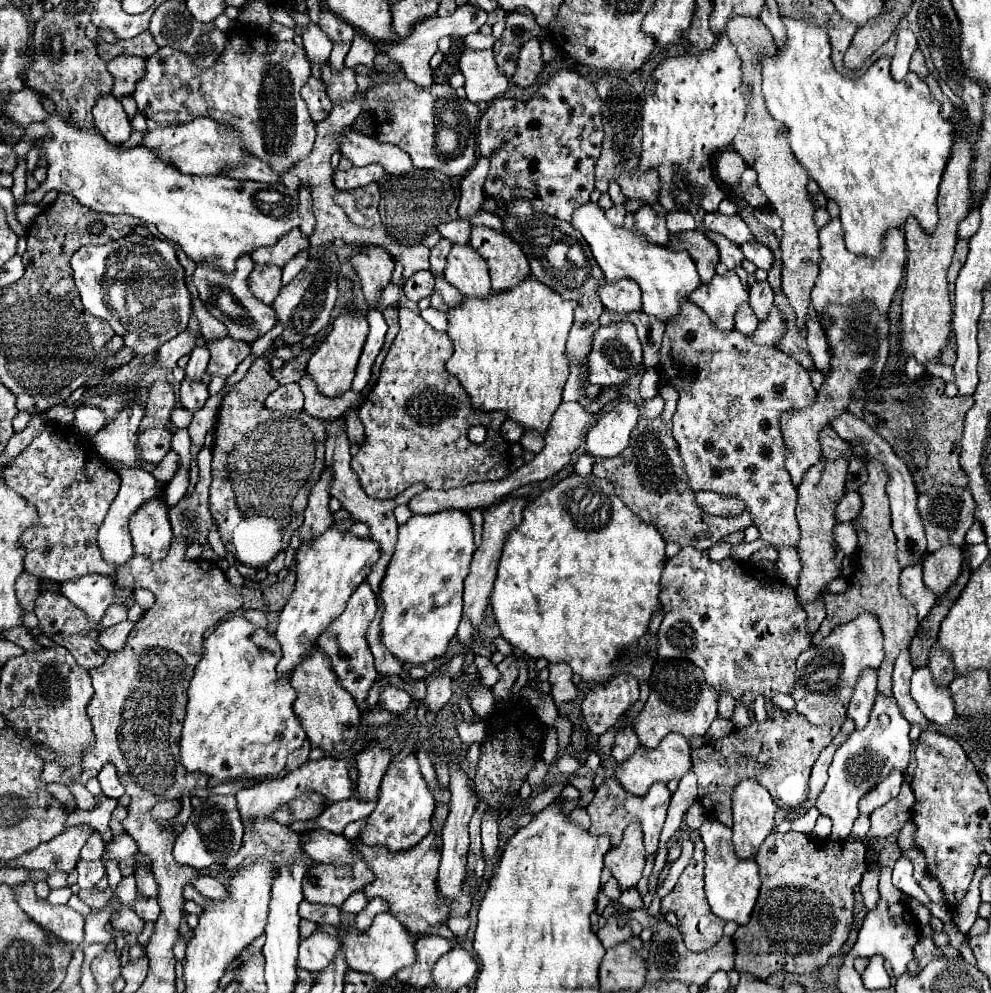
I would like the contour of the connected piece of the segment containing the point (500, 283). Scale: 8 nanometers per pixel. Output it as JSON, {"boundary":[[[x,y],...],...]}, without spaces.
{"boundary":[[[473,226],[469,244],[487,262],[491,286],[495,292],[511,290],[531,276],[527,256],[519,248],[519,244],[515,244],[501,232],[485,226]]]}

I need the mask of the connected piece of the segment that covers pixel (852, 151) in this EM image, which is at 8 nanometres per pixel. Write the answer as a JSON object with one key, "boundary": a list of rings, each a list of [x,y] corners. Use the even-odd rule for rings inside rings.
{"boundary":[[[783,18],[783,24],[787,26],[787,44],[785,48],[777,50],[775,56],[771,58],[763,58],[761,64],[763,64],[763,94],[765,94],[765,102],[767,102],[767,110],[769,114],[779,120],[781,124],[787,126],[787,132],[789,132],[789,144],[791,144],[791,150],[797,158],[799,164],[803,164],[803,168],[809,172],[809,176],[819,184],[821,192],[833,200],[837,206],[839,206],[839,218],[841,218],[841,226],[843,226],[843,232],[845,232],[845,244],[847,244],[847,250],[853,252],[853,254],[859,254],[859,256],[869,256],[869,258],[877,258],[885,244],[883,244],[883,238],[887,234],[887,230],[891,228],[901,228],[905,224],[905,220],[909,216],[917,218],[917,222],[921,224],[921,228],[931,234],[931,230],[935,230],[937,226],[937,210],[935,210],[935,204],[937,204],[937,192],[939,192],[939,182],[941,182],[941,176],[943,176],[943,170],[947,166],[947,160],[951,156],[951,150],[953,150],[953,138],[955,138],[955,126],[951,120],[945,120],[941,114],[939,114],[939,102],[931,96],[927,84],[923,80],[917,78],[917,74],[909,72],[901,82],[895,82],[889,74],[889,58],[879,58],[867,72],[865,76],[861,78],[843,78],[835,68],[833,68],[833,62],[831,62],[831,46],[829,46],[829,38],[827,38],[827,30],[821,28],[821,26],[809,26],[807,22],[801,22],[801,20],[793,20],[793,18]]]}

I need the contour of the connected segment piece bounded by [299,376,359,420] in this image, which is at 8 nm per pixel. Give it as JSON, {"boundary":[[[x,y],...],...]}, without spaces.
{"boundary":[[[303,376],[299,386],[305,394],[305,412],[315,418],[321,418],[321,420],[339,418],[351,404],[355,404],[359,400],[359,394],[351,392],[351,390],[339,398],[325,398],[323,394],[317,392],[317,386],[313,384],[313,380],[309,376]]]}

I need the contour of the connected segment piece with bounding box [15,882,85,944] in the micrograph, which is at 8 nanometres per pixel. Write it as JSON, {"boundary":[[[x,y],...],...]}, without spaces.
{"boundary":[[[23,882],[15,886],[17,904],[27,912],[41,928],[53,932],[71,944],[83,942],[83,916],[69,906],[53,906],[47,900],[35,896],[33,882]]]}

